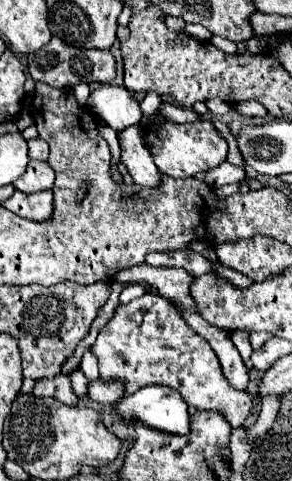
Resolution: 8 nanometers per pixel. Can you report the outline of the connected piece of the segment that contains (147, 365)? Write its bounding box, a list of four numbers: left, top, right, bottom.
[90,293,256,427]

